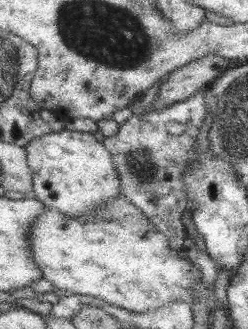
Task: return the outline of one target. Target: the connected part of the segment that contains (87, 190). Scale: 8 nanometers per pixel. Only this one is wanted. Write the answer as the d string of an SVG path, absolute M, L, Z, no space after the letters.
M62 129L59 132L51 131L35 140L27 146L27 163L31 167L34 176L34 192L47 208L60 210L69 216L80 217L96 211L109 199L122 194L120 174L117 173L116 162L112 152L93 136L93 133L79 132Z

